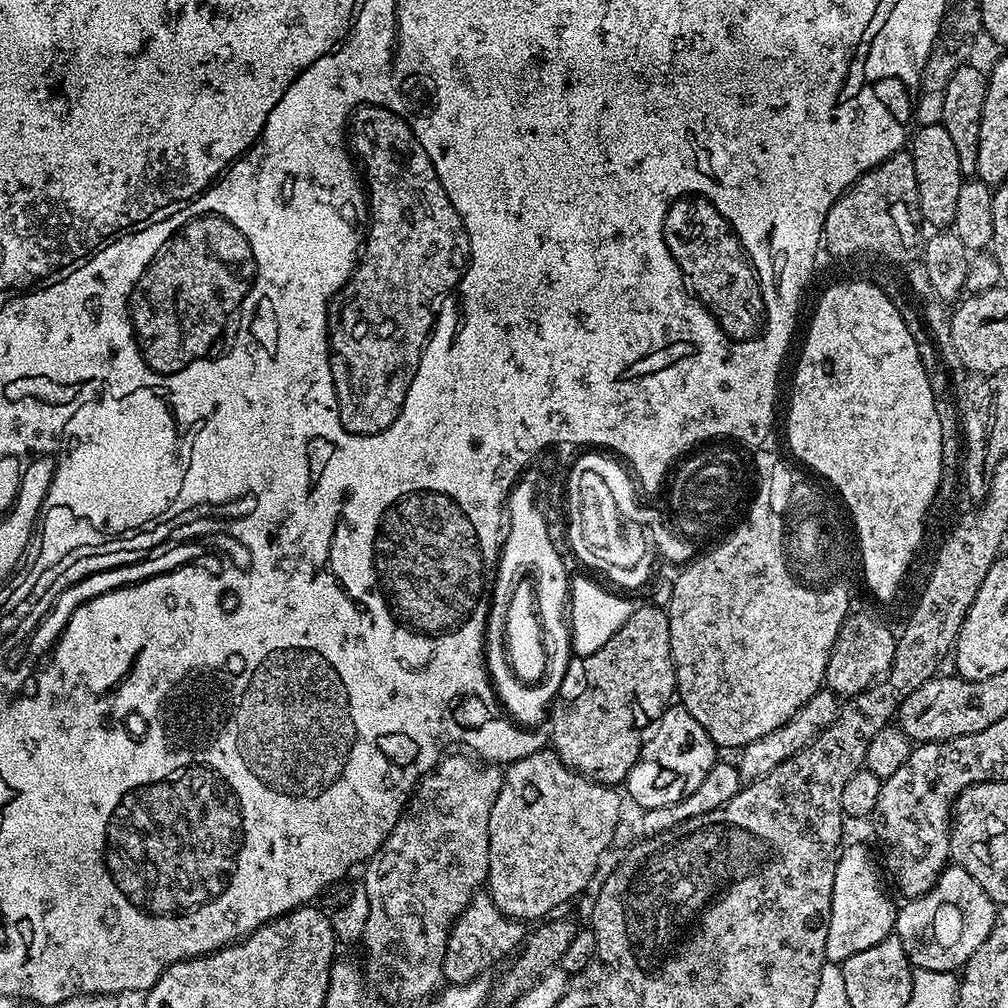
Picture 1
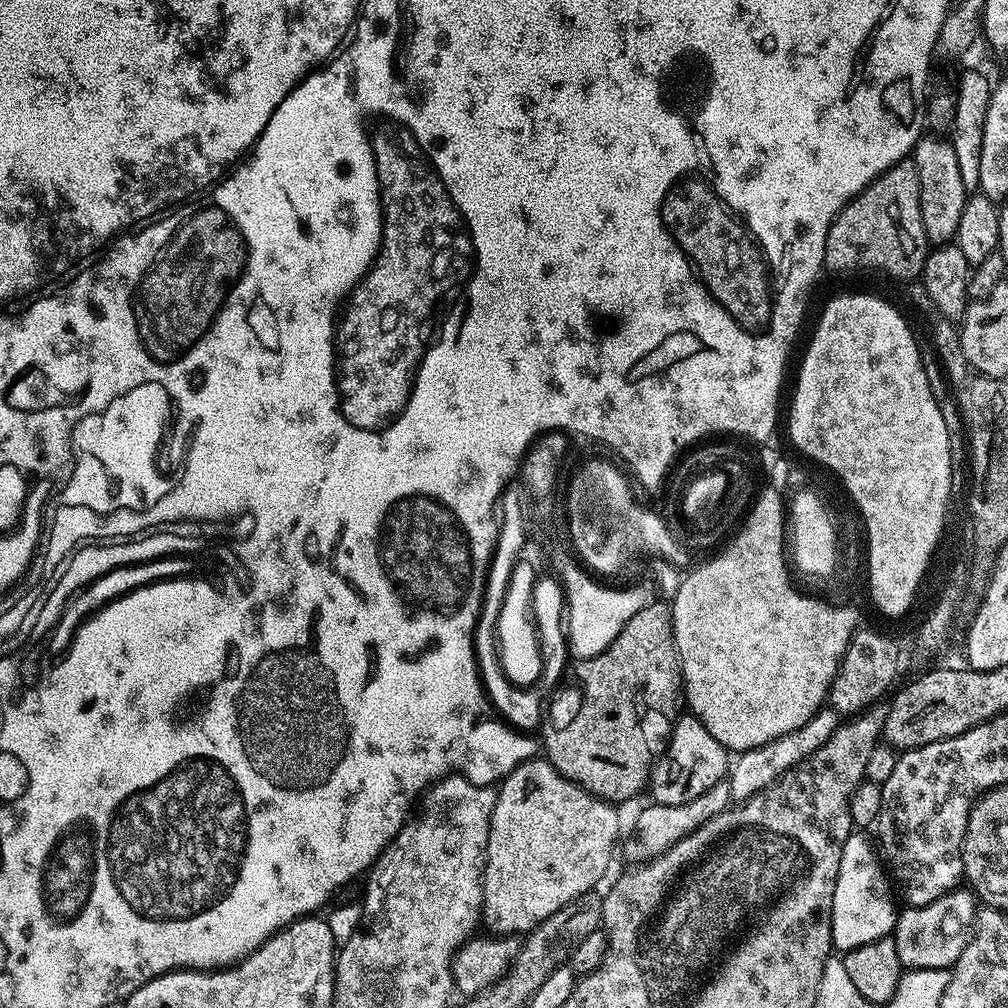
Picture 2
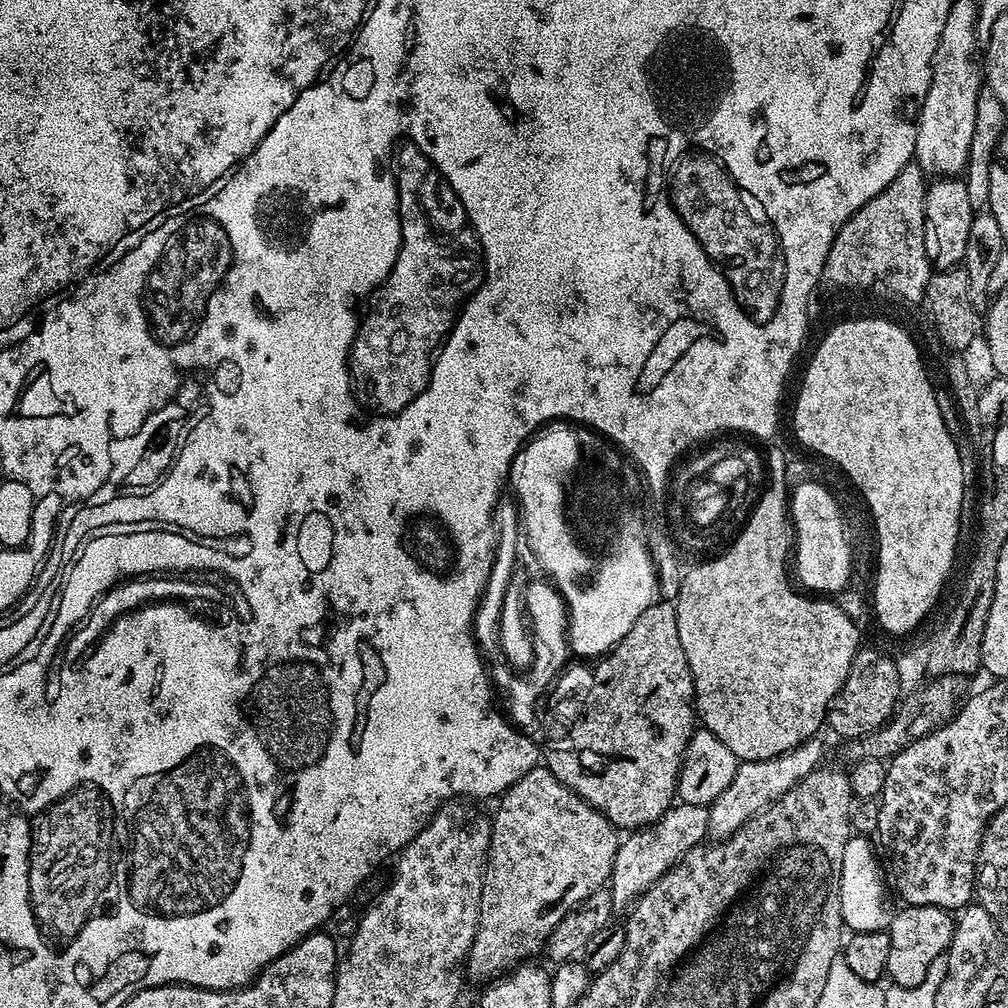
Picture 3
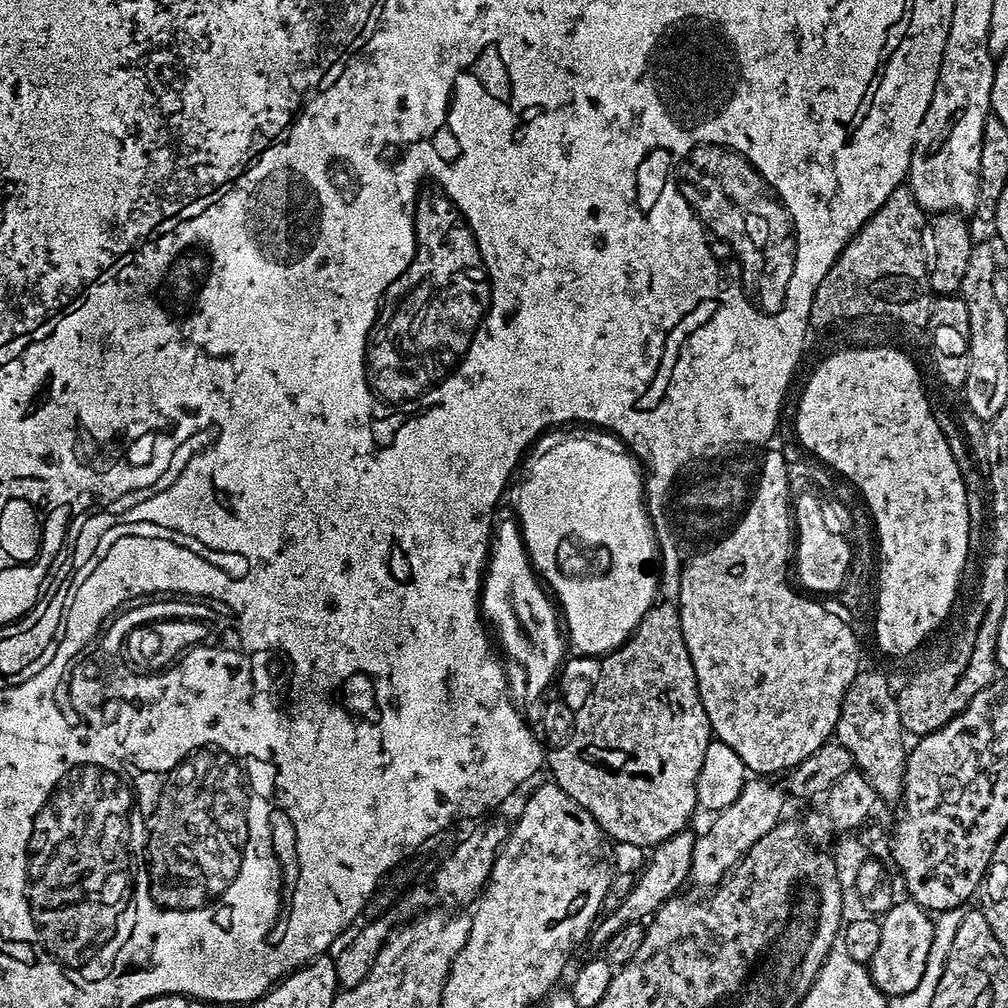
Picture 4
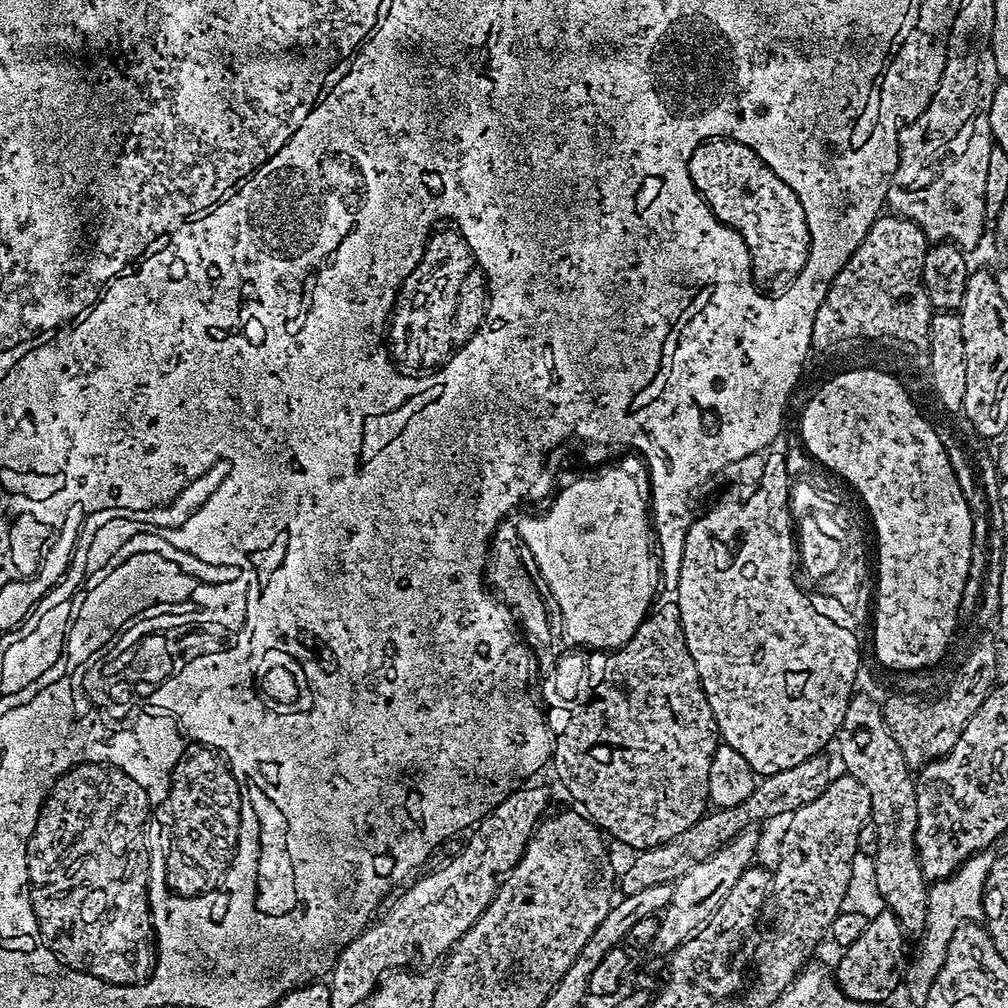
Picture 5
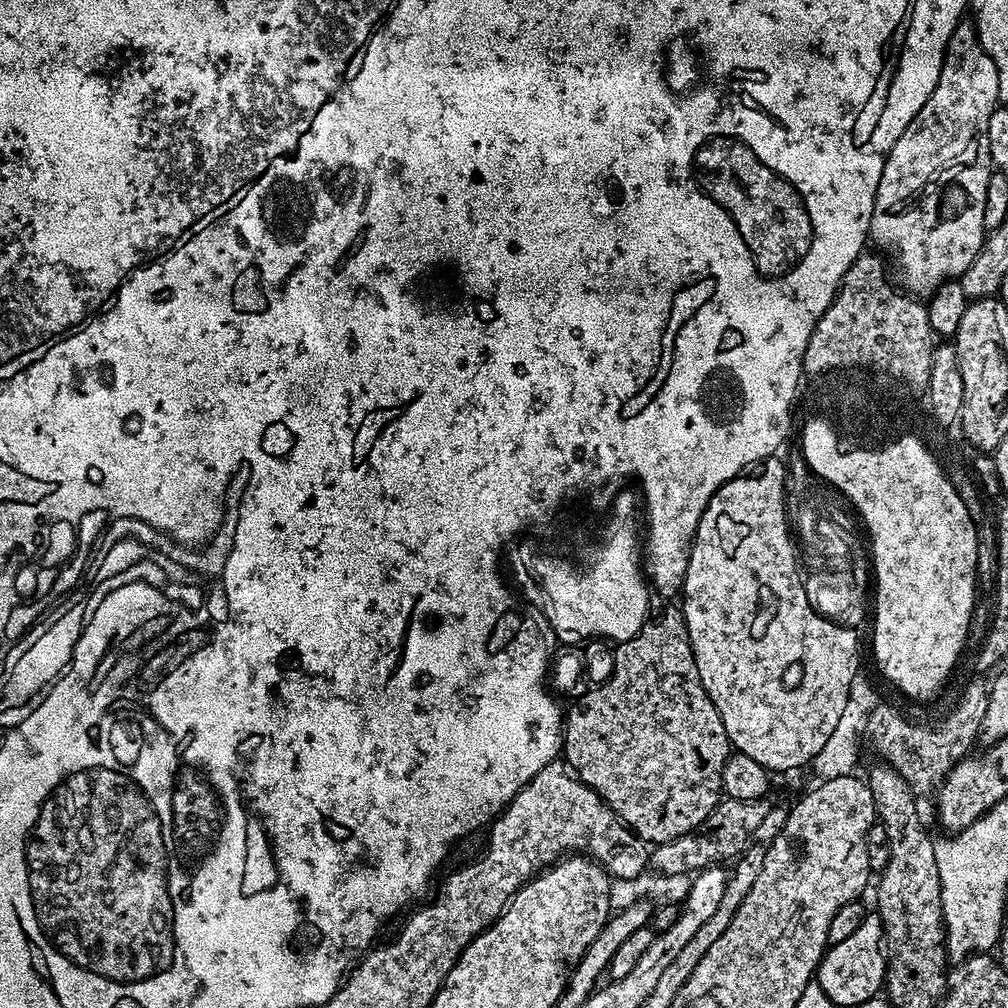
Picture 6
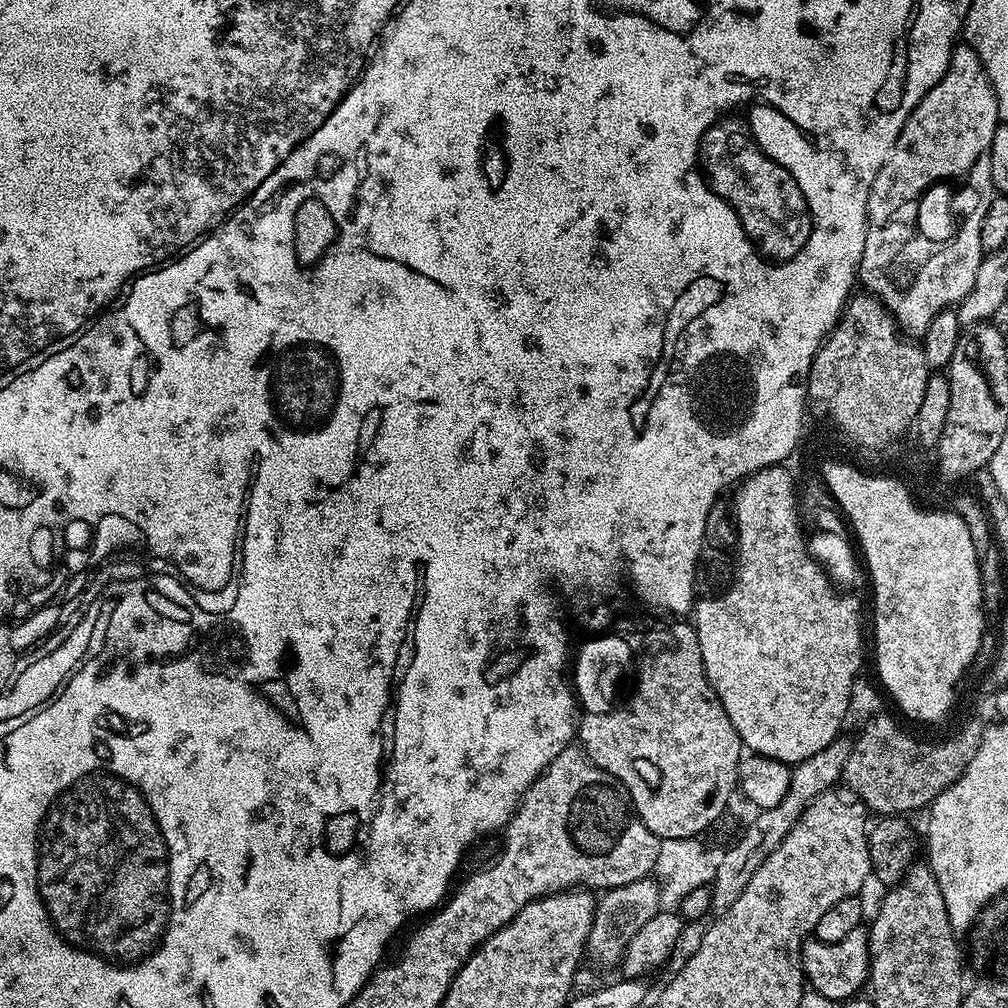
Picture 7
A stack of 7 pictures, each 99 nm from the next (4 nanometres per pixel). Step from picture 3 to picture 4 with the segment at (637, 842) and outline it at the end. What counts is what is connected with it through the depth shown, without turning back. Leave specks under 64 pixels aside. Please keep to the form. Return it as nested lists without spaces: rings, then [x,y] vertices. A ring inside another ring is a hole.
[[[685,830],[666,838],[661,844],[651,849],[648,865],[635,877],[635,884],[627,895],[626,900],[613,912],[607,913],[593,927],[590,933],[590,944],[596,947],[596,950],[603,949],[607,940],[612,935],[617,934],[618,930],[632,921],[643,921],[651,917],[652,913],[664,903],[665,900],[671,900],[677,895],[676,892],[683,886],[684,880],[689,879],[692,870],[692,855],[696,845],[697,833],[692,830]]]

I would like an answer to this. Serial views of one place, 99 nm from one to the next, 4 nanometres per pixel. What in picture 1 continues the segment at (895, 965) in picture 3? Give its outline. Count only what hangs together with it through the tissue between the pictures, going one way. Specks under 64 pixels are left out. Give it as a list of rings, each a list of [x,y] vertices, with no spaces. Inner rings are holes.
[[[949,866],[924,896],[899,905],[894,935],[902,942],[913,969],[926,972],[956,972],[986,942],[998,919],[998,904],[983,886],[959,866]]]

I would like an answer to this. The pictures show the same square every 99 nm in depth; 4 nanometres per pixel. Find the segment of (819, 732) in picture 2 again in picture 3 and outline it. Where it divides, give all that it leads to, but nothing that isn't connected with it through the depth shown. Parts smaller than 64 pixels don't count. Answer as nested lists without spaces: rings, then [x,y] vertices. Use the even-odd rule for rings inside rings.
[[[814,735],[809,740],[803,740],[794,750],[783,752],[774,758],[743,761],[737,767],[730,786],[726,786],[726,790],[722,790],[722,794],[718,794],[718,798],[708,808],[708,836],[716,842],[727,840],[747,820],[769,808],[776,800],[780,800],[786,790],[798,786],[798,782],[802,782],[806,774],[821,767],[824,744],[820,739],[819,735]]]

